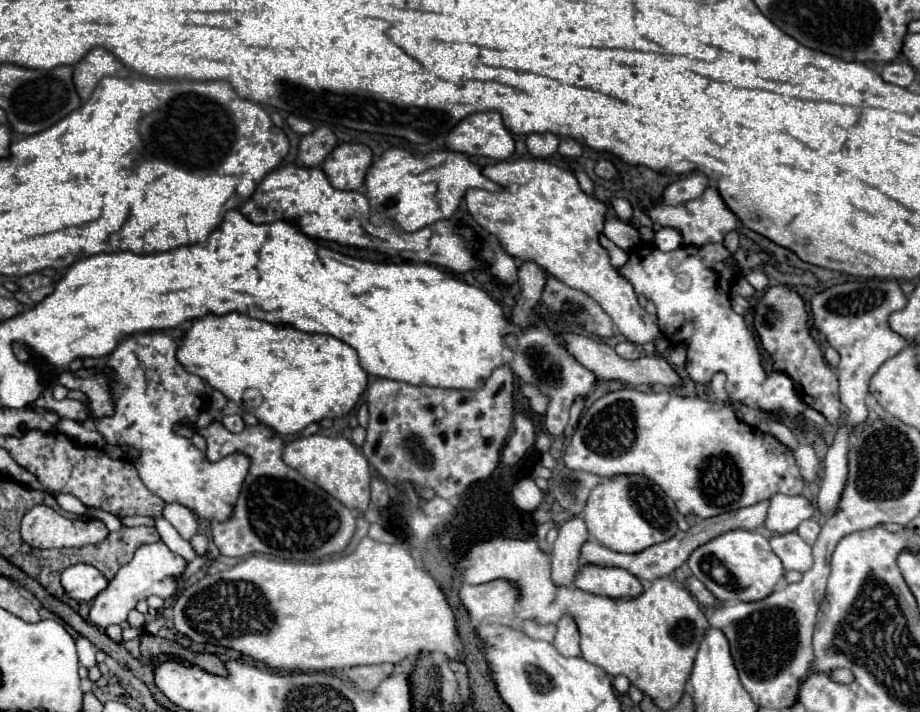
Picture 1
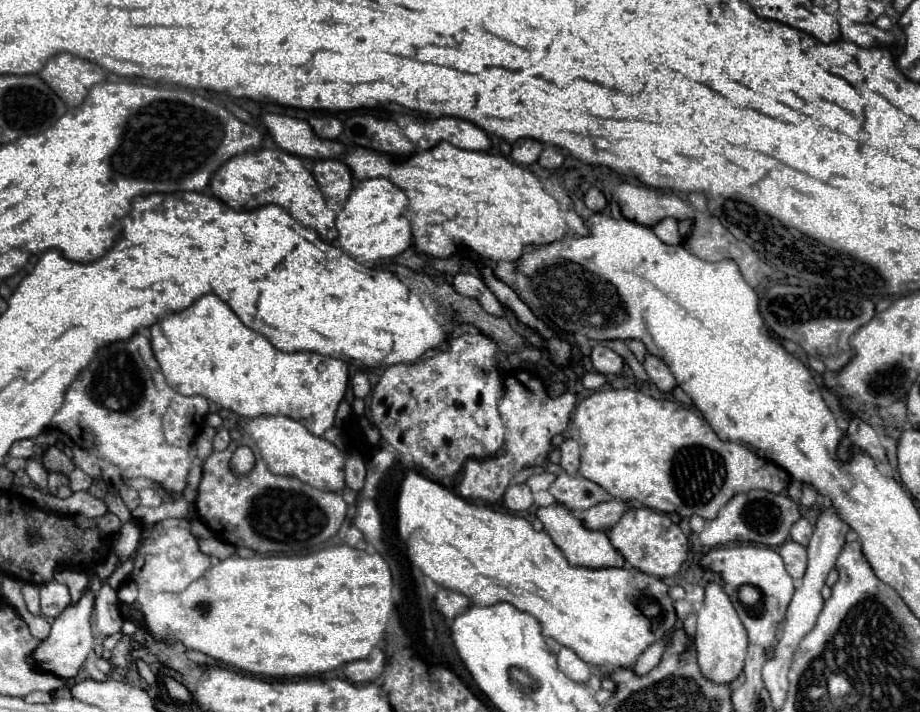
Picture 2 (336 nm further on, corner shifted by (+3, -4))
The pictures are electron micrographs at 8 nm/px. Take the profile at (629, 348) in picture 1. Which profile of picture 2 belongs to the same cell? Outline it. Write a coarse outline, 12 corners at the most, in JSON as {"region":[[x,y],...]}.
{"region":[[605,346],[593,348],[591,362],[601,374],[621,374],[623,358]]}

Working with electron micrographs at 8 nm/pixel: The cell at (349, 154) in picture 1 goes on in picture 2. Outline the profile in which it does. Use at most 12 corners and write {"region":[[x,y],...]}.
{"region":[[317,160],[313,176],[327,200],[345,202],[353,174],[343,160]]}

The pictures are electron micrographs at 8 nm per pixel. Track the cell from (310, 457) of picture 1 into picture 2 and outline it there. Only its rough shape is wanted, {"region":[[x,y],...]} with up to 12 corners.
{"region":[[287,416],[239,422],[273,474],[345,488],[343,452]]}

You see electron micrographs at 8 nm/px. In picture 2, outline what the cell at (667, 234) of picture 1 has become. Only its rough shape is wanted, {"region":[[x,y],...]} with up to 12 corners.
{"region":[[665,218],[653,226],[657,238],[669,246],[681,244],[677,220]]}

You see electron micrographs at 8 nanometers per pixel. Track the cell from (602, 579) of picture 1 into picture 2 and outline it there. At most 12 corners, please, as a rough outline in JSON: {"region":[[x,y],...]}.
{"region":[[565,506],[539,508],[571,566],[623,568],[605,532],[585,530]]}

